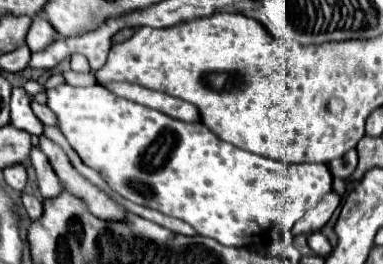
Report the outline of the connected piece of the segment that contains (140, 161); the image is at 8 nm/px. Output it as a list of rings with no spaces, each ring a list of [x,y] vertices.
[[[59,85],[49,89],[47,107],[55,113],[57,127],[81,161],[95,169],[115,193],[137,205],[177,217],[195,227],[199,235],[211,237],[227,247],[267,247],[275,237],[281,239],[285,227],[291,227],[305,211],[313,209],[321,197],[331,191],[333,177],[329,175],[329,163],[289,163],[243,151],[221,141],[199,121],[185,123],[167,117],[161,111],[121,99],[101,85]]]

